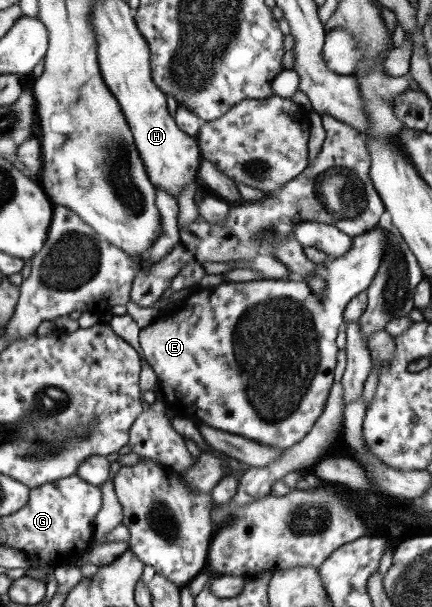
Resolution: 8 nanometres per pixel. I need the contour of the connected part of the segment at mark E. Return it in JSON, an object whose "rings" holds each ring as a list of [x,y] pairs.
{"rings":[[[375,225],[370,231],[354,236],[351,239],[350,249],[347,249],[345,255],[332,260],[328,259],[324,263],[325,288],[323,288],[323,293],[317,294],[317,292],[311,291],[305,280],[296,277],[284,280],[257,279],[257,281],[247,281],[247,283],[223,282],[217,286],[200,288],[196,294],[187,295],[178,307],[171,308],[171,312],[159,314],[146,328],[141,328],[138,332],[138,345],[140,351],[143,352],[143,357],[156,375],[157,387],[160,389],[166,409],[175,416],[196,420],[198,423],[213,427],[213,429],[250,438],[261,445],[269,445],[275,449],[286,450],[295,445],[297,441],[301,441],[317,417],[321,415],[327,394],[332,386],[338,352],[334,340],[339,333],[339,325],[343,323],[344,306],[355,294],[367,289],[380,265],[381,254],[385,251],[384,243],[386,242],[384,240],[387,237],[382,229]]]}

